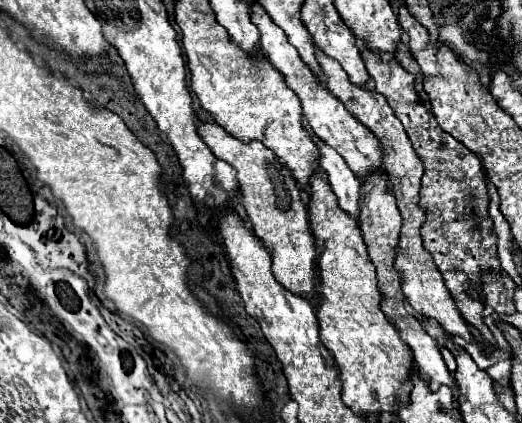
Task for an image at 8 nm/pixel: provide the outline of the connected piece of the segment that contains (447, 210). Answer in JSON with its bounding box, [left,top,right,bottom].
[361,48,501,346]

